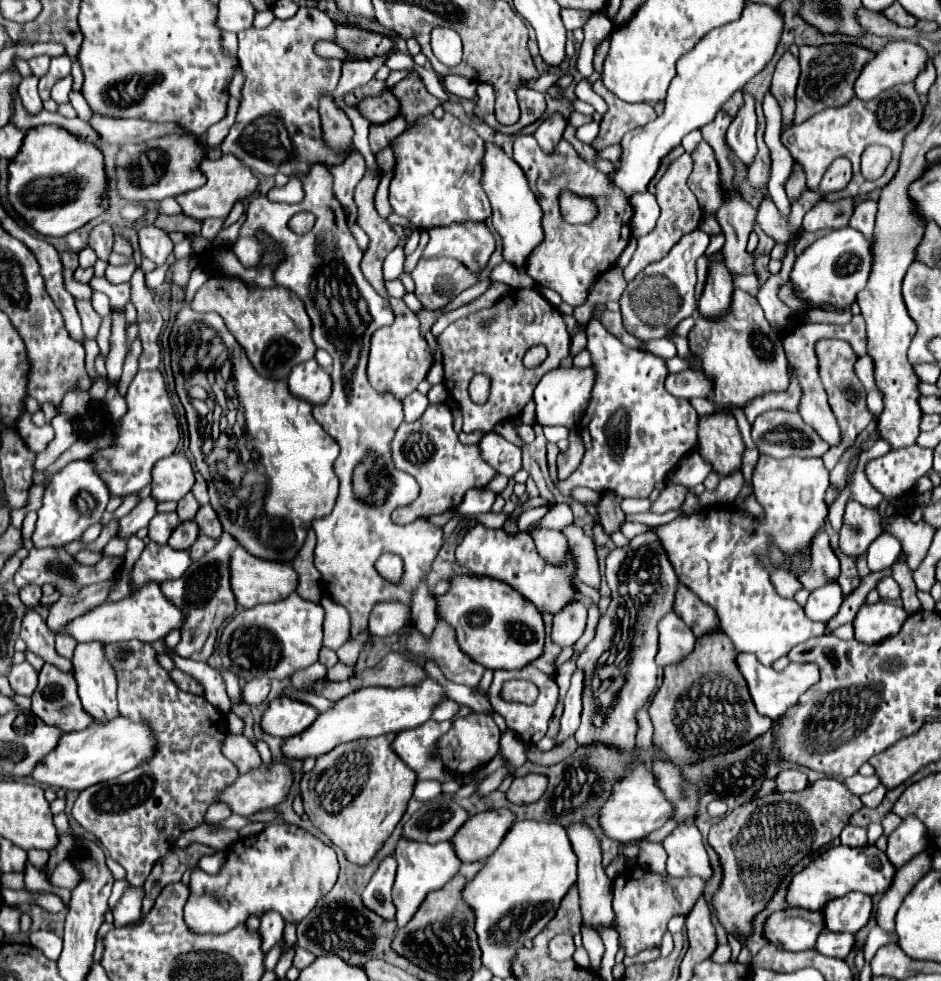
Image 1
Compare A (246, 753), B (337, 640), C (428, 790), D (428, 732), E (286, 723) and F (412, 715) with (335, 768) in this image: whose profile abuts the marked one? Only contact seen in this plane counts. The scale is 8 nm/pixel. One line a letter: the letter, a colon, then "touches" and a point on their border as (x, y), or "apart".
A: apart
B: apart
C: touches (413, 787)
D: touches (402, 759)
E: apart
F: touches (354, 740)

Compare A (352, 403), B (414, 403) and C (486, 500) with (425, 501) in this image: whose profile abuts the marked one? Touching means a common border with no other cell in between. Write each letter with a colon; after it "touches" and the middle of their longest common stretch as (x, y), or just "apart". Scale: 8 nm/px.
A: touches (410, 475)
B: touches (418, 418)
C: touches (466, 492)

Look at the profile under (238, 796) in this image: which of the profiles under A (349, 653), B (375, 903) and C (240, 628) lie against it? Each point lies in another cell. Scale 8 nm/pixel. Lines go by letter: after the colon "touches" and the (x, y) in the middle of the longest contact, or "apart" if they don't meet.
A: apart
B: apart
C: apart

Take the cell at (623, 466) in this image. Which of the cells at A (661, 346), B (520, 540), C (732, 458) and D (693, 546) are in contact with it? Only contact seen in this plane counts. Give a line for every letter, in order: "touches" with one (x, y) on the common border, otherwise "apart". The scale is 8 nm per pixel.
A: touches (653, 353)
B: apart
C: touches (697, 429)
D: apart

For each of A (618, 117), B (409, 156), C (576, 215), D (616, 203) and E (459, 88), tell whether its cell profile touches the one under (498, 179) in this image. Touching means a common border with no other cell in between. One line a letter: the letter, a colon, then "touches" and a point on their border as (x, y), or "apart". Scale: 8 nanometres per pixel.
A: apart
B: touches (481, 183)
C: apart
D: touches (538, 203)
E: apart

